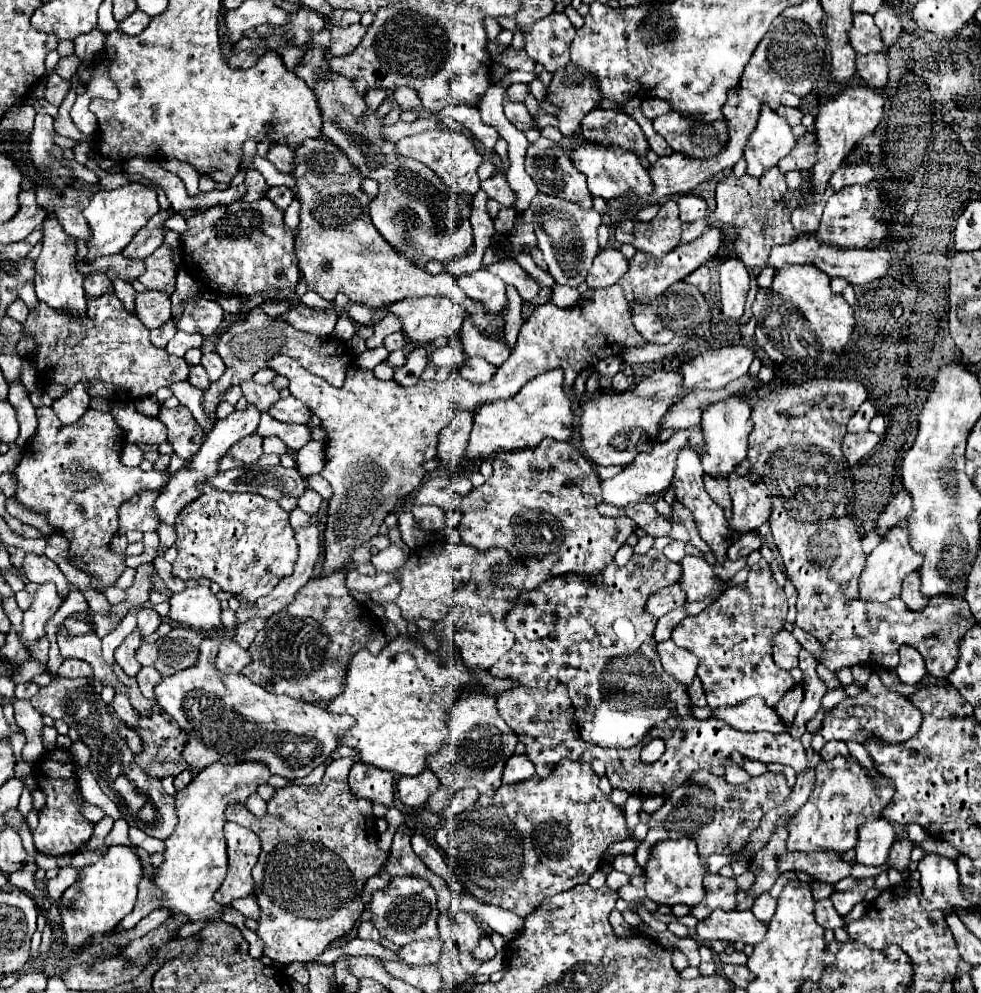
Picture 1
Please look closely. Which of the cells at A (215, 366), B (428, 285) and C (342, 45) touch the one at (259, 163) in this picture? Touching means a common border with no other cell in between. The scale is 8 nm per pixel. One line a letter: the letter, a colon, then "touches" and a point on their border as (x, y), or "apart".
A: apart
B: touches (293, 179)
C: apart

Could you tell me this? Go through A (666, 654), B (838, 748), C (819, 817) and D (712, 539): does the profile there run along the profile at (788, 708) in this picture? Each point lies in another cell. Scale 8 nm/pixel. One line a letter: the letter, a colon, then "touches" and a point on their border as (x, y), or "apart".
A: apart
B: apart
C: apart
D: apart

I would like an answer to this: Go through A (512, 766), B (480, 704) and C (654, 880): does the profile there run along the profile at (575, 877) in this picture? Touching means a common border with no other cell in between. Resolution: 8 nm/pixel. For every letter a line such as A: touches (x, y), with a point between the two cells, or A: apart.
A: touches (519, 781)
B: touches (493, 795)
C: apart

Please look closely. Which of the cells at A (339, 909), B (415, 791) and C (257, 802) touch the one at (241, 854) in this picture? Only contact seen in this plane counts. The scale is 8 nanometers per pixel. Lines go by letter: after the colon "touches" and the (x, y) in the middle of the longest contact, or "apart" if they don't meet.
A: touches (259, 853)
B: apart
C: apart

